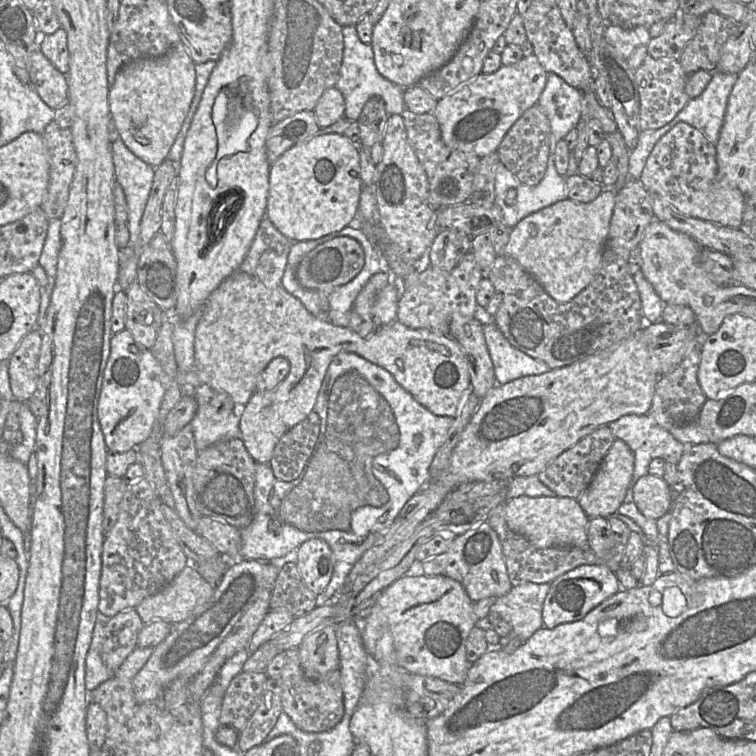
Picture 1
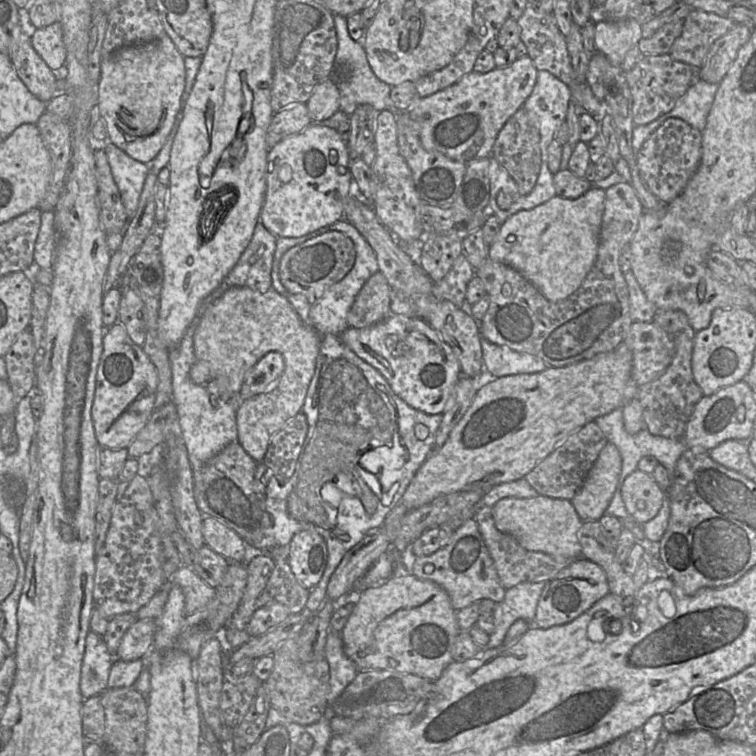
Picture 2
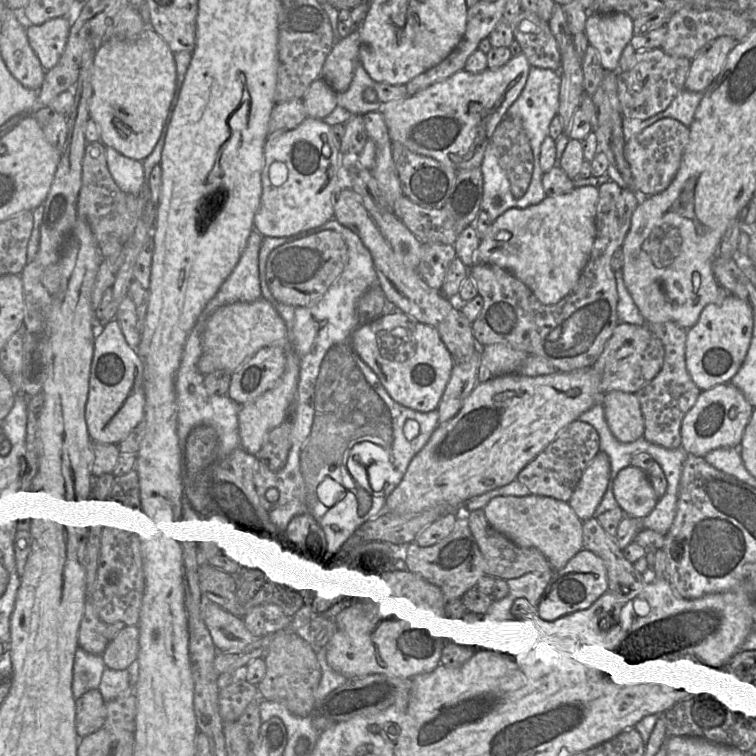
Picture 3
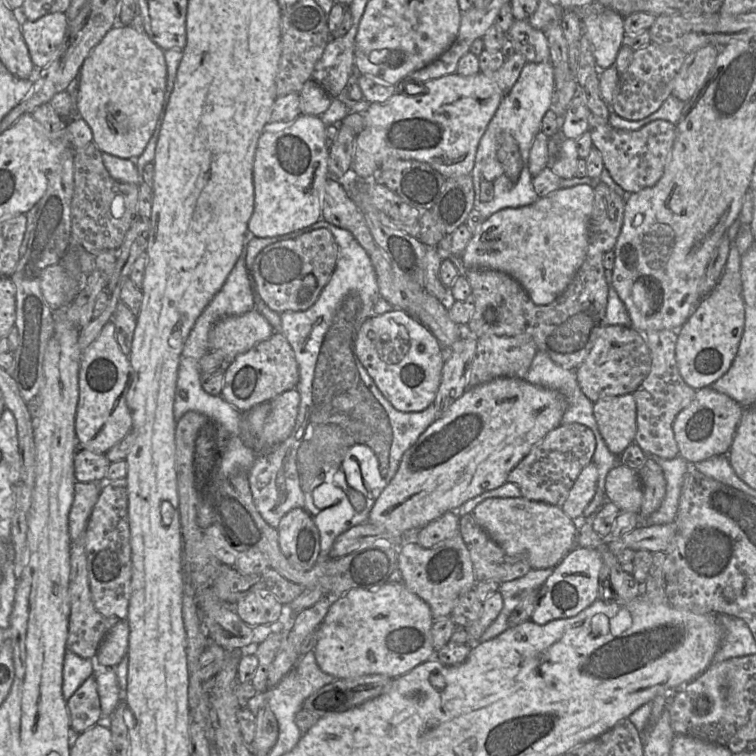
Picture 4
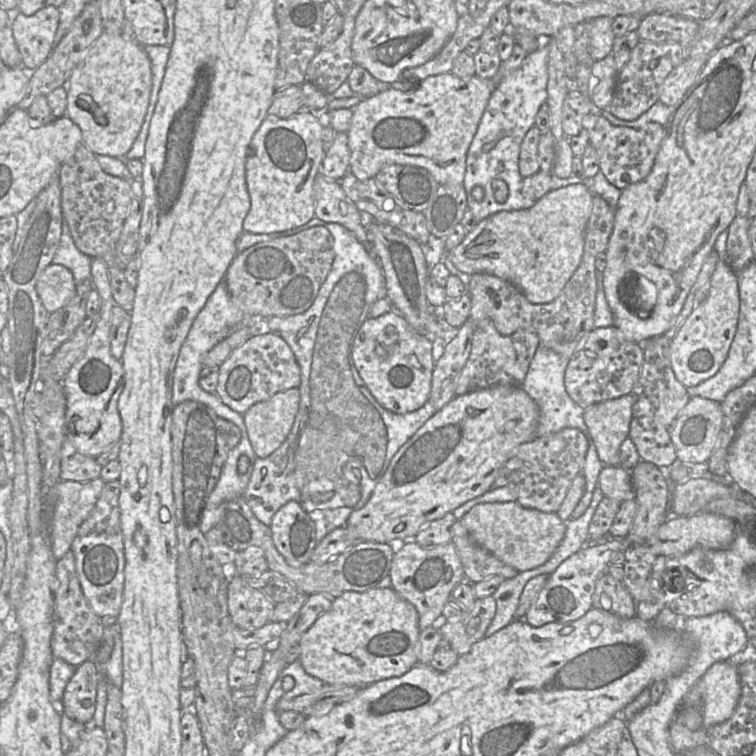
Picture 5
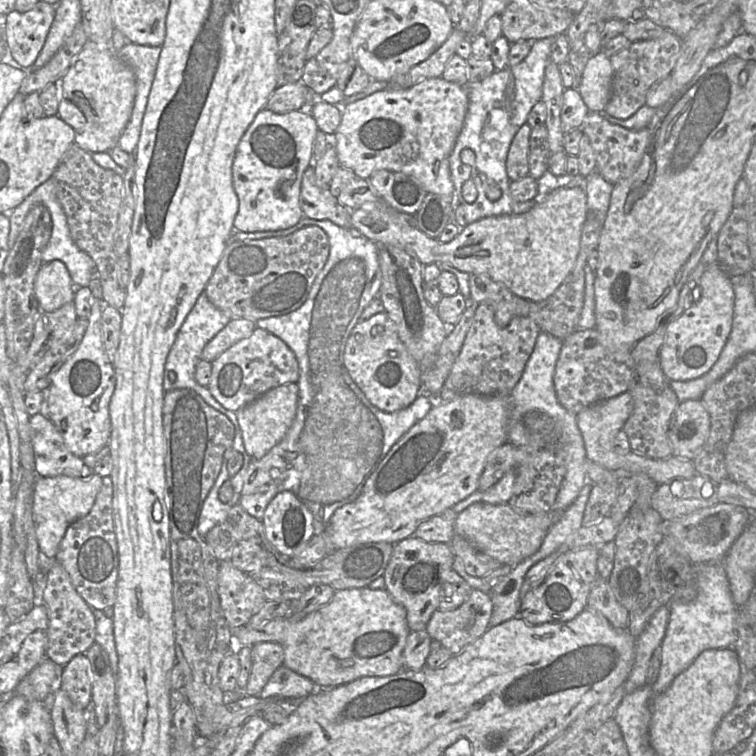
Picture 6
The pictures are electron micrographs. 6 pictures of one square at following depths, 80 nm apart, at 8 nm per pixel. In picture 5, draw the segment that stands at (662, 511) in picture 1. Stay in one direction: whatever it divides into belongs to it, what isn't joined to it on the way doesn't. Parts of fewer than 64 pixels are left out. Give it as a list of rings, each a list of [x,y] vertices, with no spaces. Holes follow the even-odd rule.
[[[605,466],[598,477],[597,487],[607,498],[618,501],[634,499],[631,473],[622,466]]]

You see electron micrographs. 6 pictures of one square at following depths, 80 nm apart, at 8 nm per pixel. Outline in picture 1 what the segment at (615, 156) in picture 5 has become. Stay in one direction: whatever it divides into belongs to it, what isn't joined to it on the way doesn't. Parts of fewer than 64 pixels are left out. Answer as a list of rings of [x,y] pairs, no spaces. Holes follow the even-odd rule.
[[[679,122],[655,144],[640,181],[648,191],[664,198],[678,212],[723,226],[741,229],[748,236],[749,226],[742,226],[746,196],[722,177],[718,170],[717,150],[700,130]]]

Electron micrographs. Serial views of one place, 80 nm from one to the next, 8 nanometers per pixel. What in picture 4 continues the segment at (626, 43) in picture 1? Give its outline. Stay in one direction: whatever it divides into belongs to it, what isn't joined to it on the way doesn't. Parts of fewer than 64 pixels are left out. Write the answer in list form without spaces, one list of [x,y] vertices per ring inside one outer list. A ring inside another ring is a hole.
[[[603,10],[583,19],[583,30],[593,46],[599,69],[615,65],[625,36],[624,17],[613,10]]]

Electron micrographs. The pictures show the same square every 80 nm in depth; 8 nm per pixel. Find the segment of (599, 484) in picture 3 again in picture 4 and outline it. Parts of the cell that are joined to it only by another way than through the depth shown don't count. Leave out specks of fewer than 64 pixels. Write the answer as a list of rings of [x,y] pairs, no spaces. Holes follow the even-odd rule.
[[[589,463],[580,472],[572,486],[565,503],[561,506],[563,512],[573,521],[584,519],[583,513],[596,494],[598,470],[594,463]]]

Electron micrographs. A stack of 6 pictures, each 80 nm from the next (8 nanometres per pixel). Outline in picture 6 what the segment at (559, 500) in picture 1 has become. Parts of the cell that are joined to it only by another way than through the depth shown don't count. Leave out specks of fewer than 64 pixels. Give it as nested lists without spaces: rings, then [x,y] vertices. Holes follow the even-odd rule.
[[[474,503],[457,514],[454,532],[484,555],[502,565],[514,567],[539,550],[547,532],[557,521],[558,513],[563,514],[563,512],[549,511],[526,515],[516,512],[508,504]]]

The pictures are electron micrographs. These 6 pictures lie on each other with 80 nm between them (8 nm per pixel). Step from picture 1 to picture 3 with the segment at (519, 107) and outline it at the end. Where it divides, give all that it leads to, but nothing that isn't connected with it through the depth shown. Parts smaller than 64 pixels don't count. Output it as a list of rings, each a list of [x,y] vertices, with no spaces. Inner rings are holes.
[[[522,53],[511,57],[499,68],[487,68],[479,73],[459,71],[444,81],[402,100],[381,103],[380,111],[392,142],[401,143],[414,153],[431,157],[457,171],[480,167],[484,151],[494,131],[503,120],[509,107],[519,97],[529,75],[531,65]]]

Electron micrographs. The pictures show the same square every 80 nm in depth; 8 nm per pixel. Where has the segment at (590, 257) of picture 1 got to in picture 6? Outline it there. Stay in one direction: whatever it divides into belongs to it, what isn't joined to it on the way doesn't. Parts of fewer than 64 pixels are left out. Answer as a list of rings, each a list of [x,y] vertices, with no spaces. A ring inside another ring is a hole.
[[[561,187],[542,196],[528,212],[480,219],[460,229],[450,242],[442,243],[390,217],[374,204],[351,210],[352,229],[376,244],[387,244],[413,252],[424,265],[448,264],[468,274],[485,275],[502,283],[515,295],[532,302],[551,296],[573,270],[587,219],[587,196],[583,188]]]

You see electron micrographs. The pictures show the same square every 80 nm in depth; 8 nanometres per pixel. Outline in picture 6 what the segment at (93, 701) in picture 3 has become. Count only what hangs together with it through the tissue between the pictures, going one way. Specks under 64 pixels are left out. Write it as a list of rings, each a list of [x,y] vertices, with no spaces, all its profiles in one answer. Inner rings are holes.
[[[84,654],[73,657],[62,672],[61,689],[80,709],[85,710],[91,704],[91,670],[89,661]]]

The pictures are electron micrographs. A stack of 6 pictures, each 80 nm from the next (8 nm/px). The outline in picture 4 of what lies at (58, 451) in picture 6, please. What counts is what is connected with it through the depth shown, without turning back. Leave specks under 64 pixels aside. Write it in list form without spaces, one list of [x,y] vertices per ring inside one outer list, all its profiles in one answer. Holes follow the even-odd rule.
[[[78,448],[74,455],[74,475],[78,482],[104,482],[111,462],[105,454]]]

